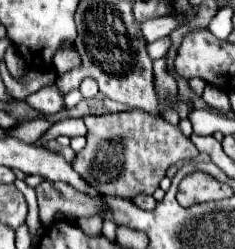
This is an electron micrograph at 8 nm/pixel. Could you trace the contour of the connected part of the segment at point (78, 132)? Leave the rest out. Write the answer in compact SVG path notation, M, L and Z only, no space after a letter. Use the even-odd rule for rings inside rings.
M71 118L62 120L42 136L42 140L53 140L60 135L68 135L70 138L76 136L86 136L86 126L84 126L84 120L82 118Z

